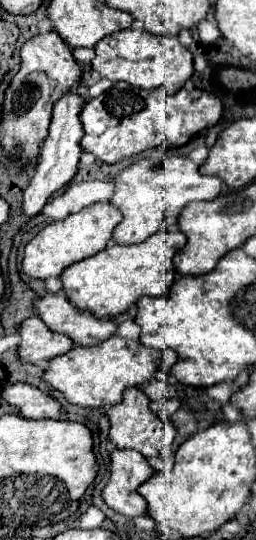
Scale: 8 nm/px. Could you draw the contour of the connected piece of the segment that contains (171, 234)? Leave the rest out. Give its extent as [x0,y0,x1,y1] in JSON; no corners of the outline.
[61,228,187,318]

